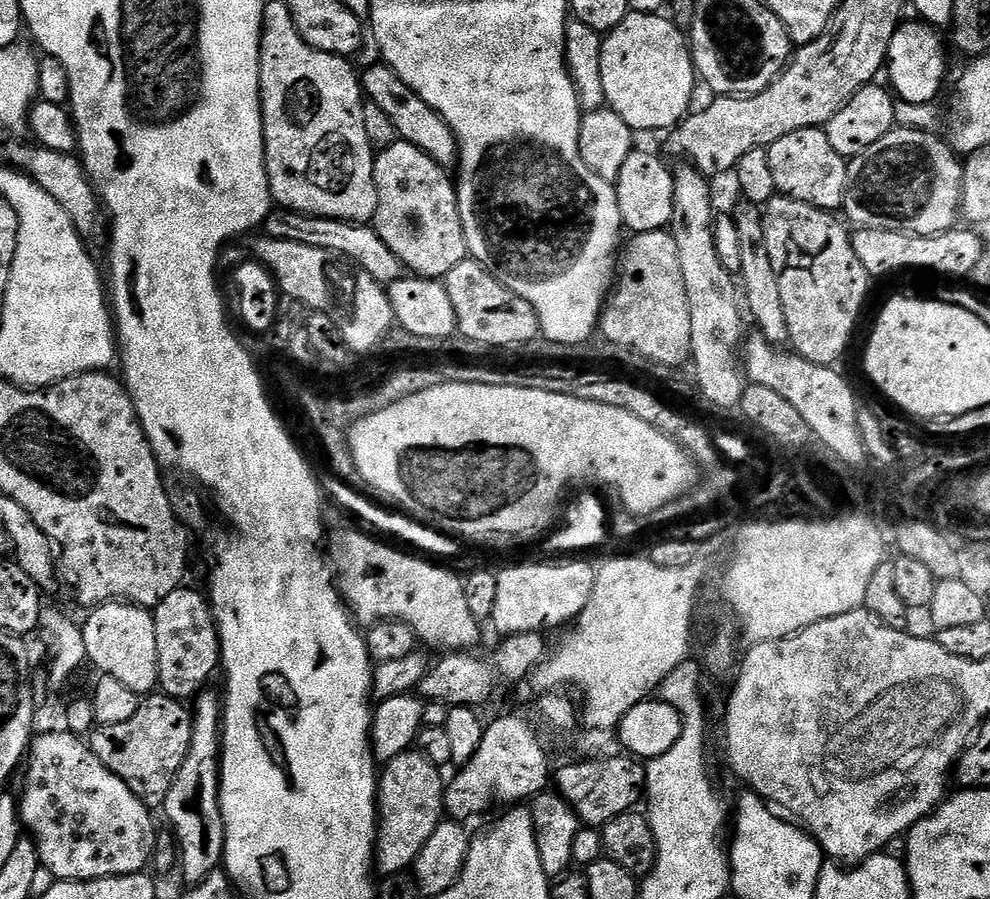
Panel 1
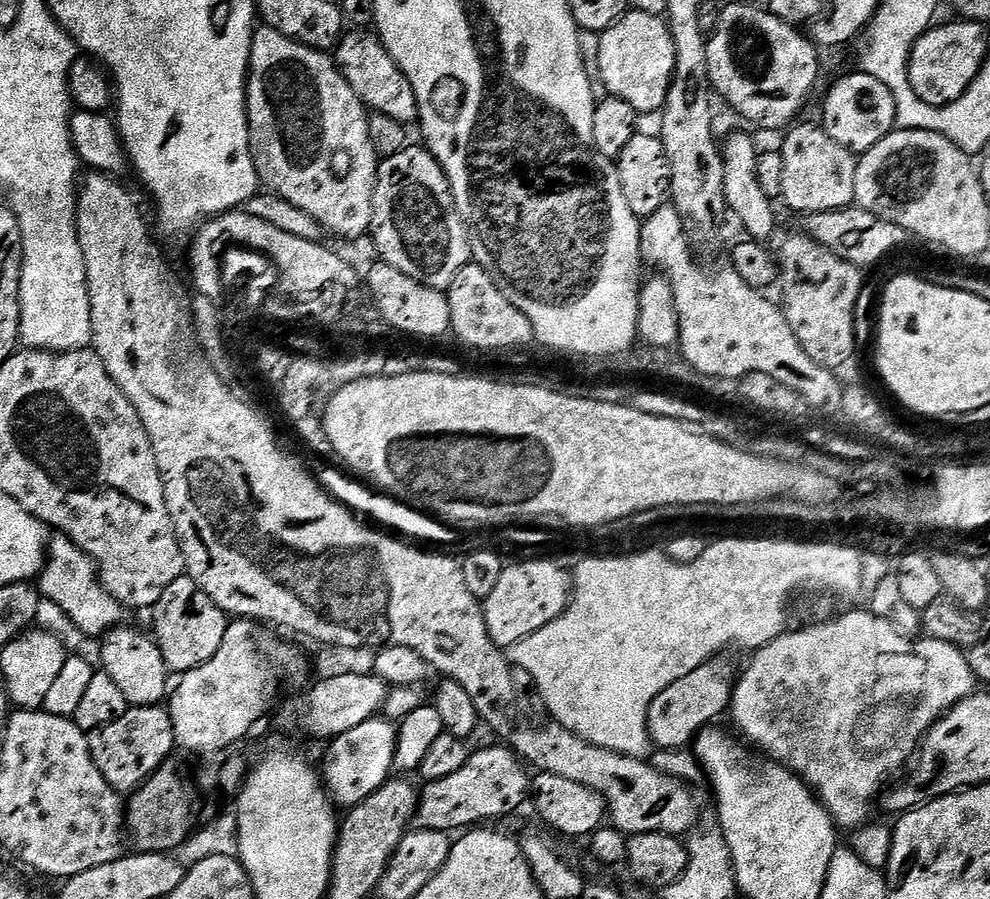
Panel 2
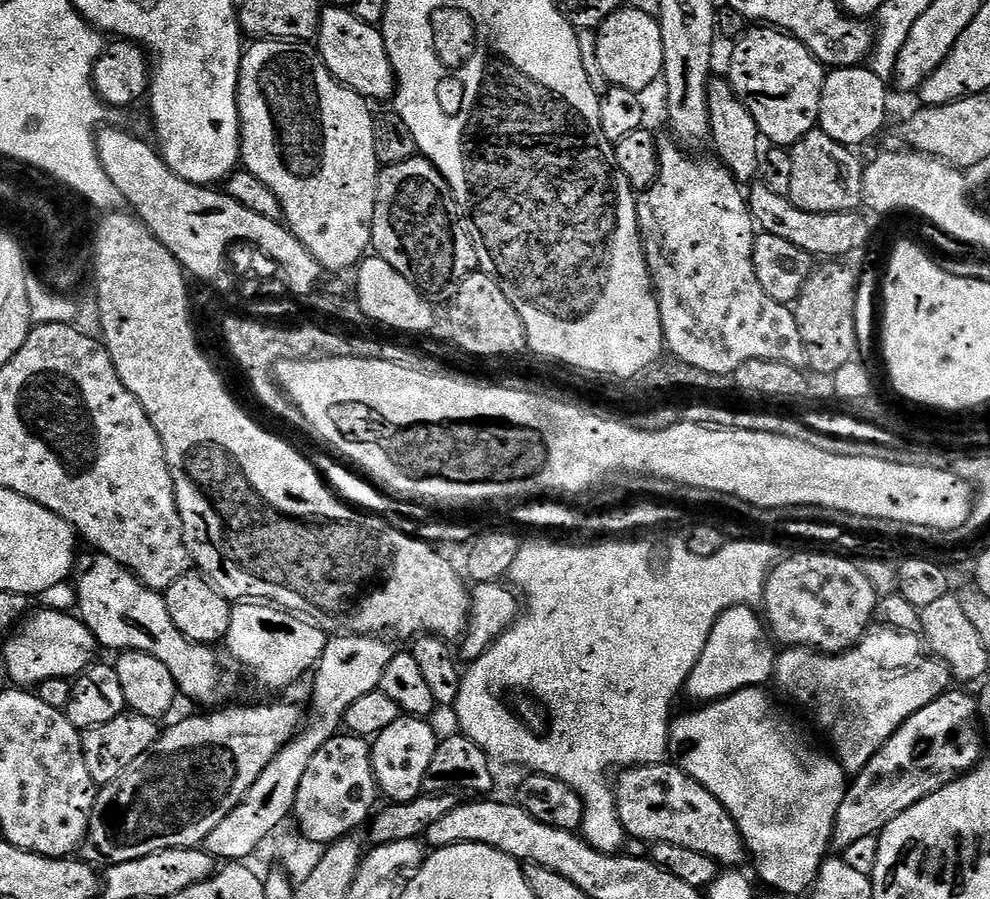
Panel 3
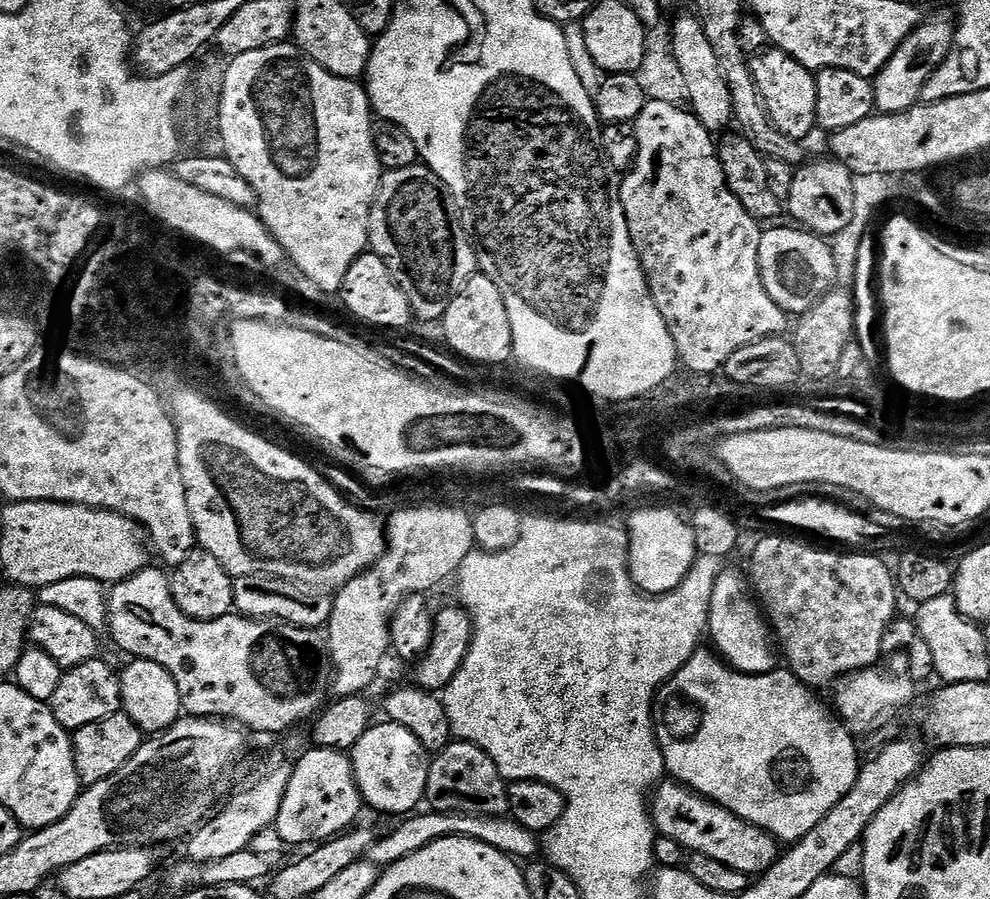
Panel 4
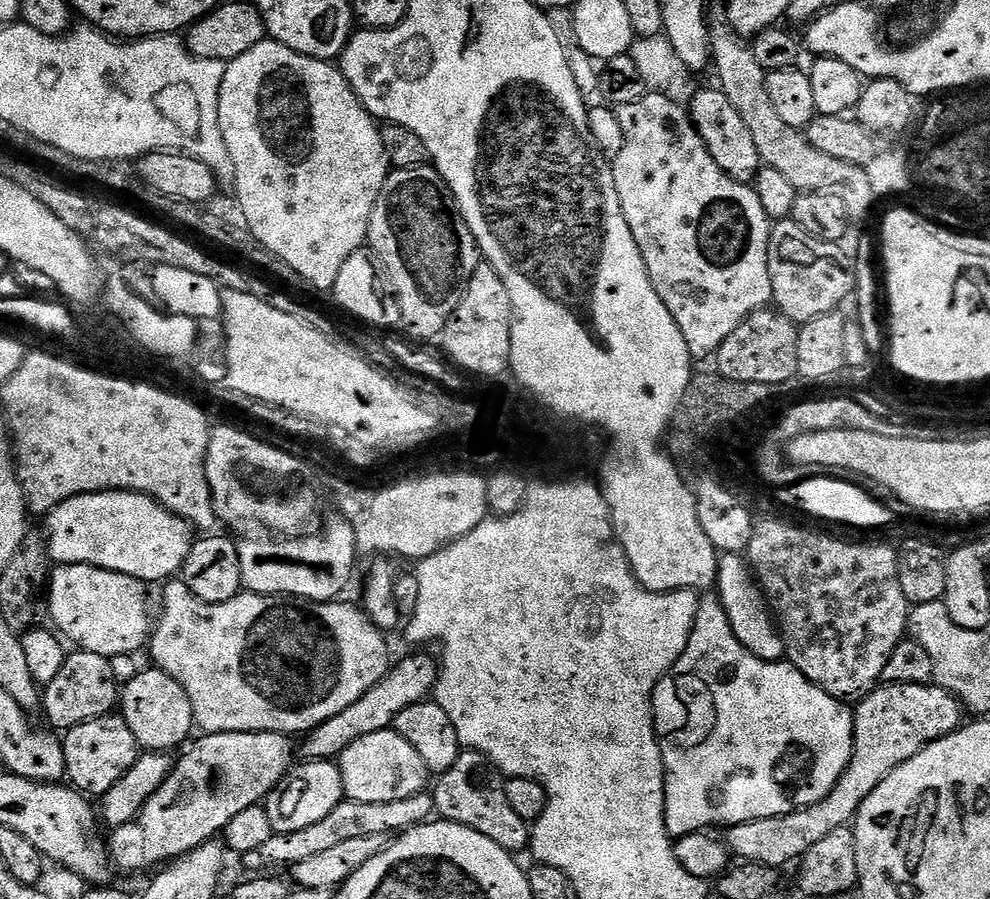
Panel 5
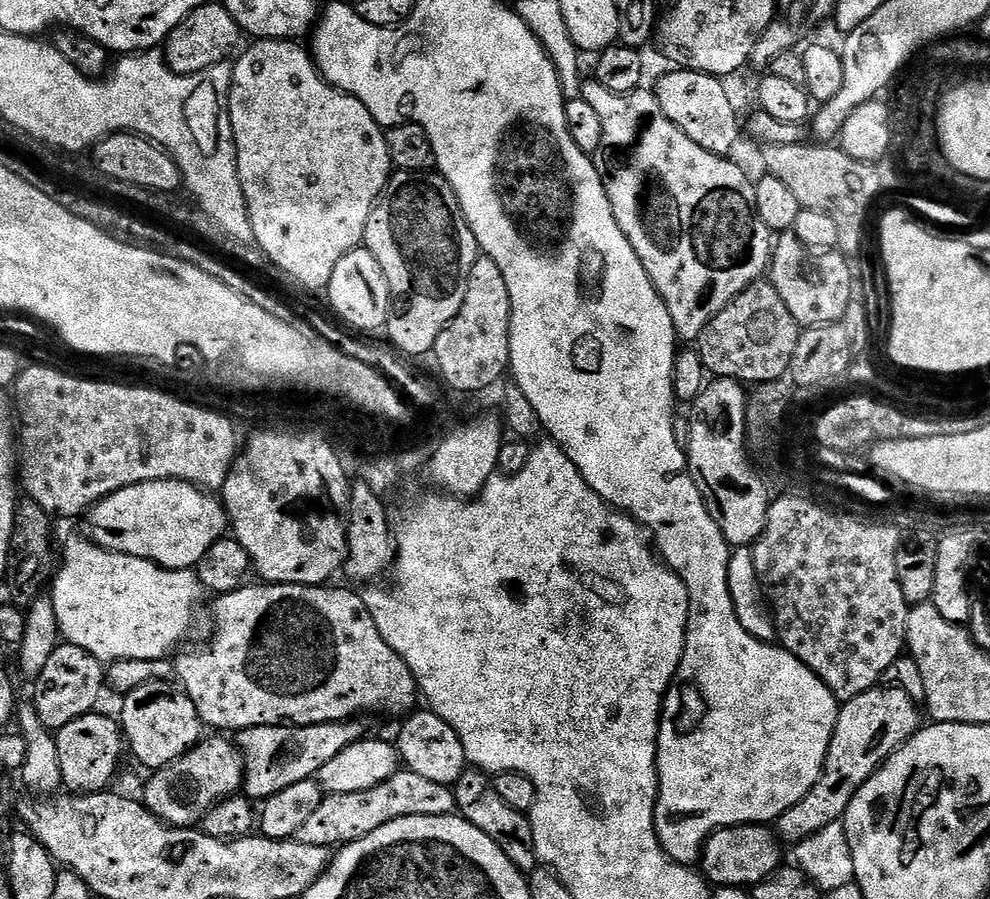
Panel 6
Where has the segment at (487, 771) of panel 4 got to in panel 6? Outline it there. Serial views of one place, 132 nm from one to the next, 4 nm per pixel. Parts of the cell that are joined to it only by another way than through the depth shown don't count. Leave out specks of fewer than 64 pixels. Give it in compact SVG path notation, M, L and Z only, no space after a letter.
M465 770L462 778L458 778L458 782L452 788L452 793L456 799L457 813L463 816L466 822L478 826L478 830L482 830L482 834L486 834L486 838L490 838L490 842L494 842L494 846L498 846L498 850L502 850L502 854L510 858L510 862L519 872L531 874L537 868L531 819L525 813L514 810L514 806L503 800L485 773L479 770Z

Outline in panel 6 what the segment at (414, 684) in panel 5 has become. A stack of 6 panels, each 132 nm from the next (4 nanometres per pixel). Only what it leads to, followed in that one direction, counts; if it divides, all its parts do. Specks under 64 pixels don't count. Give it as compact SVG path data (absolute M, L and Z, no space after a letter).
M353 718L329 724L275 724L247 728L238 736L238 747L244 754L243 795L253 802L263 802L286 790L286 786L294 786L294 782L313 779L330 758L342 754L346 746L365 739L364 722Z

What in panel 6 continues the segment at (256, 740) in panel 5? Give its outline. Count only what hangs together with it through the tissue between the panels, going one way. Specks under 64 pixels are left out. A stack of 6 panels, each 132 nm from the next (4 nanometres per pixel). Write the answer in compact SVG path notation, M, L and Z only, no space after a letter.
M220 734L201 739L182 758L151 773L144 788L142 802L165 824L191 828L203 821L205 814L219 800L229 799L241 791L244 782L244 754L231 739Z

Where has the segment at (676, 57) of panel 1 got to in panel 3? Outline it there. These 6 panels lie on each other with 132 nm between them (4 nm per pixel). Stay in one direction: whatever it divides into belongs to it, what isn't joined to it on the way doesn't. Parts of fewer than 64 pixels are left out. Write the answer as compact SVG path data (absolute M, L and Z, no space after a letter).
M622 7L606 22L595 29L596 49L598 50L598 66L602 66L602 74L614 88L625 88L631 92L640 92L650 83L661 79L664 70L662 54L662 30L657 17L642 14L637 8Z

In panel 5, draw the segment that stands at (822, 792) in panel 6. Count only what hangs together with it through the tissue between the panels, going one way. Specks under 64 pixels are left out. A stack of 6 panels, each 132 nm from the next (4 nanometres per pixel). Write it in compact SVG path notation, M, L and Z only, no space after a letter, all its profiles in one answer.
M935 682L930 684L881 683L855 705L852 717L854 722L852 757L842 778L838 778L834 790L830 790L830 794L826 794L826 798L822 798L822 802L814 802L814 806L809 808L781 816L763 816L750 822L731 825L727 829L728 836L726 836L729 853L733 857L740 856L736 858L749 864L765 864L767 868L781 870L787 869L787 864L795 865L800 862L810 848L822 841L822 838L829 837L839 827L853 823L862 802L875 790L878 782L882 782L882 778L886 778L886 774L890 774L898 766L902 766L902 762L914 758L914 754L918 754L921 748L926 747L930 742L948 736L961 727L960 712L962 713L962 705L956 696Z

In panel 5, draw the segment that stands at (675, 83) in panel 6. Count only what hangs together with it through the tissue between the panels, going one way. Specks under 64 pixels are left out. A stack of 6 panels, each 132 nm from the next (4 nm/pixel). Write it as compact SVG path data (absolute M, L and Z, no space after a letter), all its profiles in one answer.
M711 87L702 89L693 98L692 108L690 107L692 124L702 138L710 158L714 158L718 166L722 166L724 173L739 184L752 184L762 167L760 155L754 147L754 138L750 134L750 129L743 124L738 110L734 110L730 98L726 98L726 94L721 92L719 87Z

